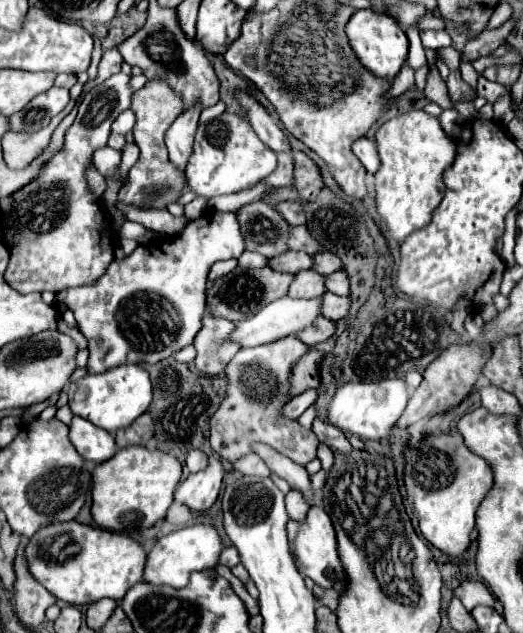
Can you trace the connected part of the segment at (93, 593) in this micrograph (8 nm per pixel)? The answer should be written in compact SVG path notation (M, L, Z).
M78 521L44 527L44 531L38 531L38 535L30 539L26 555L32 575L36 575L56 599L72 605L88 605L102 597L120 601L134 583L142 581L148 559L144 547L132 537L82 525Z

